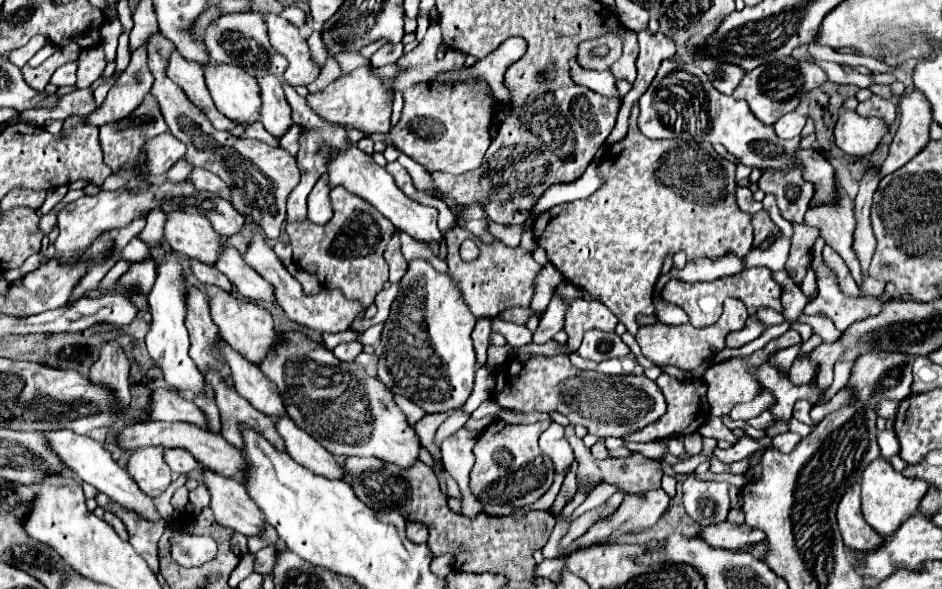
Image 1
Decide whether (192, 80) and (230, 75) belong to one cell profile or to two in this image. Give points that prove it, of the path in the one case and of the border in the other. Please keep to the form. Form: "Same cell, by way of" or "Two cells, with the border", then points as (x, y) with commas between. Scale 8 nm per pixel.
Two cells, with the border (202, 68), (207, 89), (216, 108), (222, 114), (225, 114), (226, 118), (237, 122), (239, 125)

